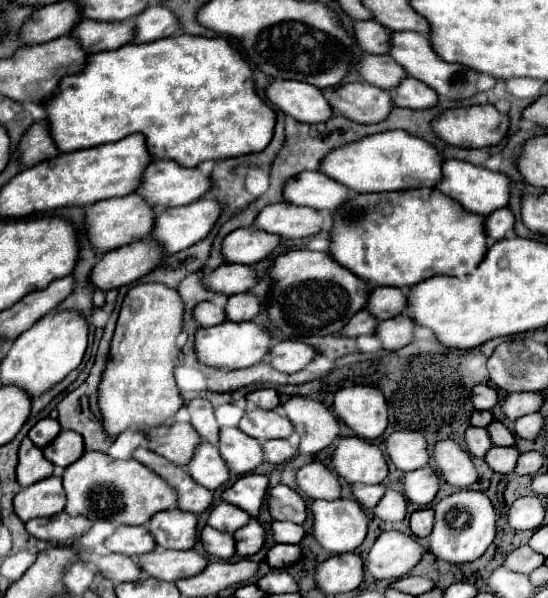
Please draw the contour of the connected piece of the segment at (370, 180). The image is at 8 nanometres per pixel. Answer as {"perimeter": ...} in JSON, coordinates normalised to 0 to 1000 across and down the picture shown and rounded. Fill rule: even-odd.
{"perimeter":[[[712,217],[650,234],[646,241],[631,241],[624,247],[609,247],[609,254],[599,254],[588,264],[584,288],[646,321],[715,321],[766,311],[792,314],[799,301],[807,301],[803,278],[807,264],[792,244],[734,217]]]}

